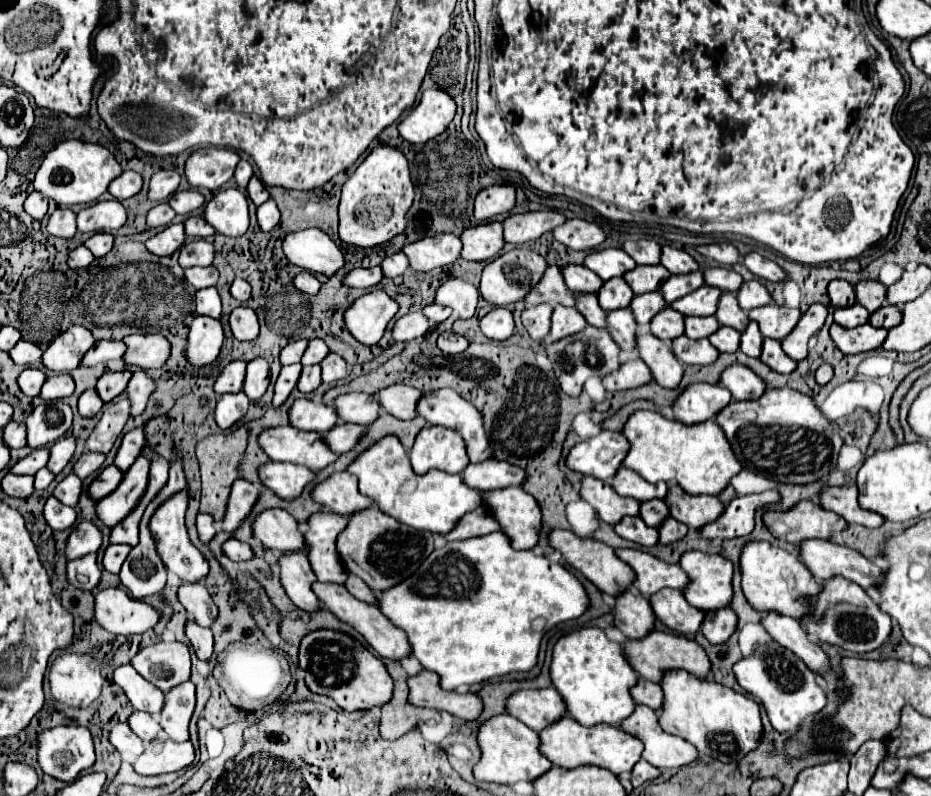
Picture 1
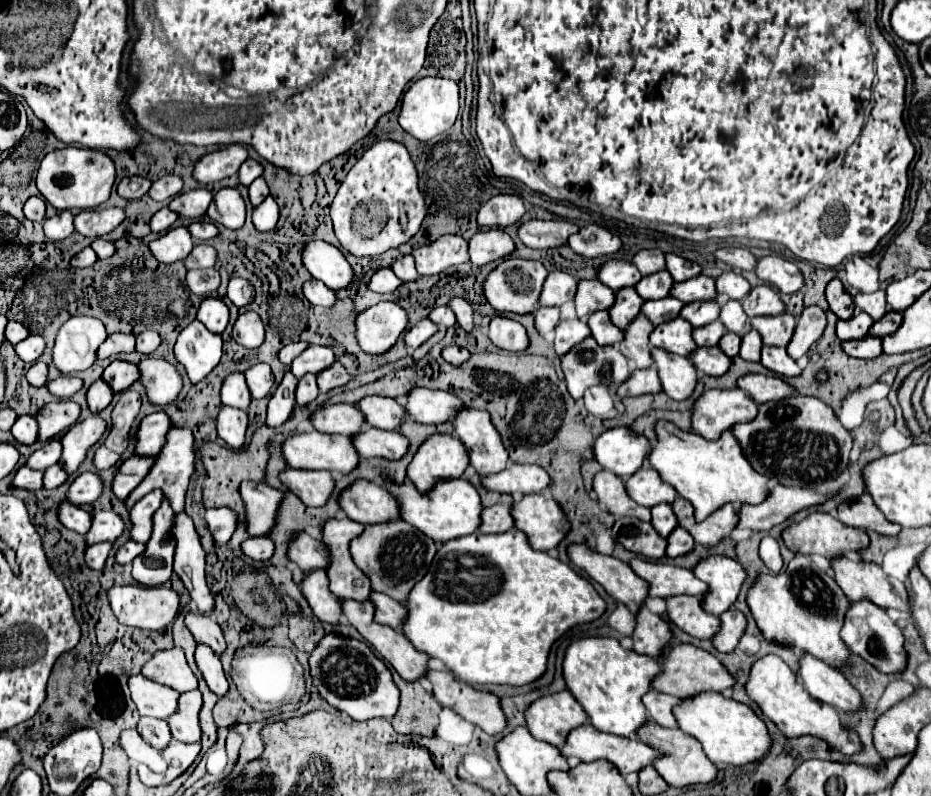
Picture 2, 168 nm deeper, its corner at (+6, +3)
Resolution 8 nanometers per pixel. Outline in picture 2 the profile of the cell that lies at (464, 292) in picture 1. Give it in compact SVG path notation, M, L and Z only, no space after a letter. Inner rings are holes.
M454 298L454 300L450 300L448 306L454 310L454 314L456 314L456 318L458 318L458 326L460 326L464 332L472 332L472 328L474 328L472 306L470 306L464 298Z

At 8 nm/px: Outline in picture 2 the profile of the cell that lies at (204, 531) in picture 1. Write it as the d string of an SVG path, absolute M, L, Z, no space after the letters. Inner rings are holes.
M226 506L206 510L206 520L208 520L208 528L210 528L214 540L220 544L230 542L234 530L238 528L238 514Z

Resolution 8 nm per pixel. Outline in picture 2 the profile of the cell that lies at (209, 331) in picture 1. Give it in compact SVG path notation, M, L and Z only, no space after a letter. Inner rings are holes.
M194 320L180 332L178 342L174 346L174 354L178 362L186 366L192 384L198 384L220 362L222 338L206 330L206 326L202 326L200 320Z

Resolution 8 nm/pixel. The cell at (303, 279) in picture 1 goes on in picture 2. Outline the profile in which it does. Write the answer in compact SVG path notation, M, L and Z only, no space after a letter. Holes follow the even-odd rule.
M308 280L304 284L304 296L308 298L310 304L314 306L324 306L330 308L336 304L336 292L330 290L326 284L318 282L318 280Z

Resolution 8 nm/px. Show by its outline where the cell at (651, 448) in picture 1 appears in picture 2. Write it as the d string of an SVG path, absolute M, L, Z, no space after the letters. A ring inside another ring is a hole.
M660 420L656 424L658 442L650 458L646 460L648 466L662 474L662 480L672 484L678 494L690 500L696 508L696 518L702 520L716 512L724 504L762 504L768 494L768 478L752 468L748 458L742 452L740 442L736 436L726 430L718 442L710 442L696 432L682 432L674 424Z

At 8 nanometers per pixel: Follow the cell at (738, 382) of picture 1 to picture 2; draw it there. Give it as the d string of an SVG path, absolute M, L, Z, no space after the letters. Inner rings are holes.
M746 374L738 380L738 386L746 390L754 402L764 404L764 402L778 402L796 396L796 388L784 382L778 376L762 376L762 374Z

